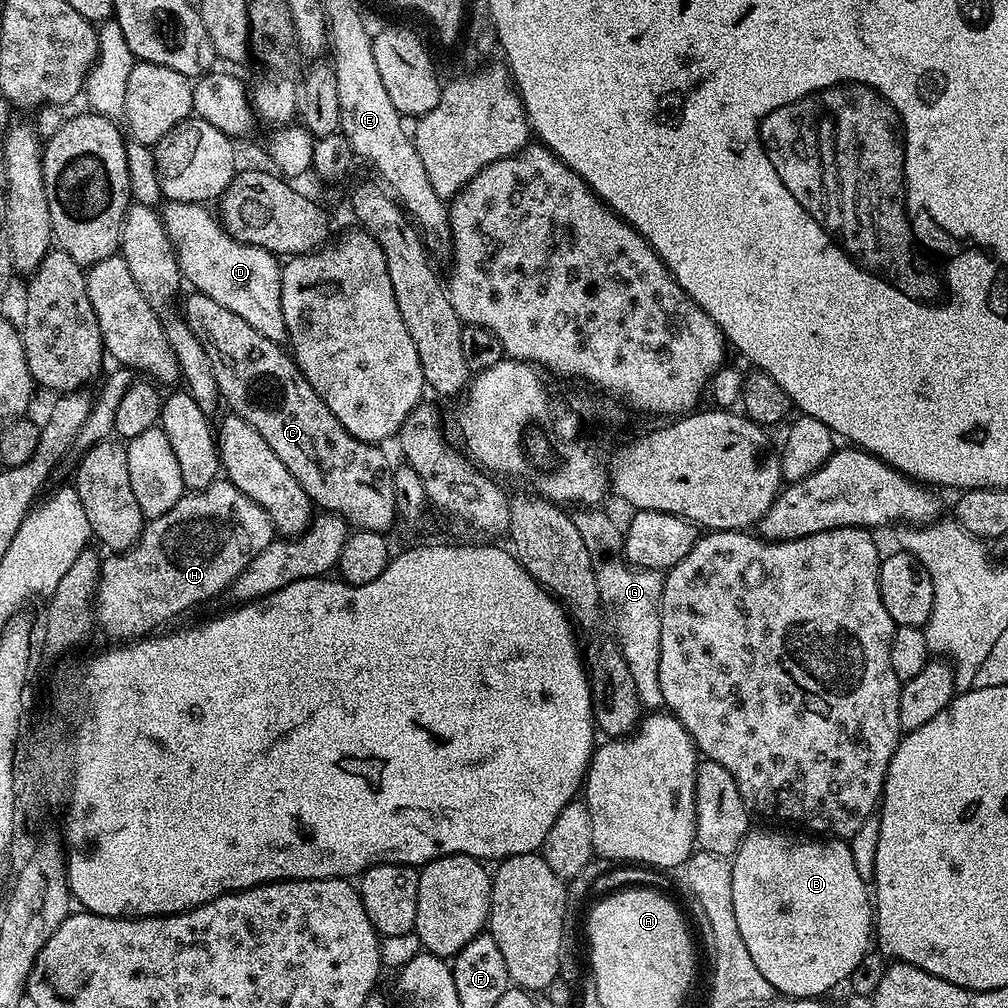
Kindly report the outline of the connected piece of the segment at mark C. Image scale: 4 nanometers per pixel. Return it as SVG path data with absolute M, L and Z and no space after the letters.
M193 291L191 295L184 300L182 317L206 350L220 391L220 399L225 405L228 403L227 411L250 422L250 426L254 426L254 430L258 430L258 434L266 438L270 450L274 450L274 454L282 458L282 466L286 466L286 470L294 474L294 478L300 483L302 490L306 490L317 509L335 512L337 516L348 521L353 529L387 533L388 527L396 524L396 495L390 464L388 468L384 461L385 449L362 442L348 433L342 422L338 422L338 418L330 414L330 406L326 406L326 402L318 398L314 386L306 382L295 360L281 345L265 338L263 334L258 334L258 330L254 330L250 322L238 318L234 310L218 306L214 298L206 298L206 294L198 291Z

